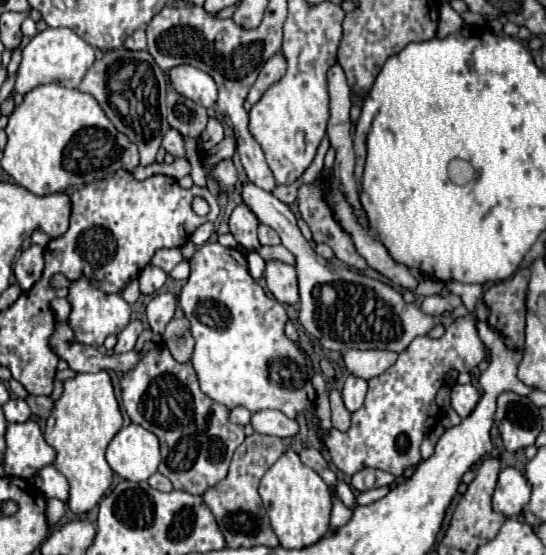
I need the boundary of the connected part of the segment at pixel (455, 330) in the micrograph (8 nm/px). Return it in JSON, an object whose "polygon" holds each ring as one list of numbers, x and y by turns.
{"polygon":[[447,283,447,289,463,299,463,305,471,311,469,317,461,317,451,323,441,339,431,339,427,335,417,337,409,343,405,351,399,353,399,359,389,367,389,371,379,377,369,379,367,399,361,409,353,413,349,431,337,431,335,427,329,433,321,433,319,417,313,415,313,423,317,425,317,435,323,437,323,445,331,455,333,465,347,473,355,475,365,467,381,469,393,473,397,479,403,477,403,471,421,461,421,441,429,427,433,427,441,419,441,409,435,403,437,389,445,383,445,375,451,369,471,371,485,357,487,349,481,343,475,329,475,303,483,295,481,285,465,285,465,283]]}

